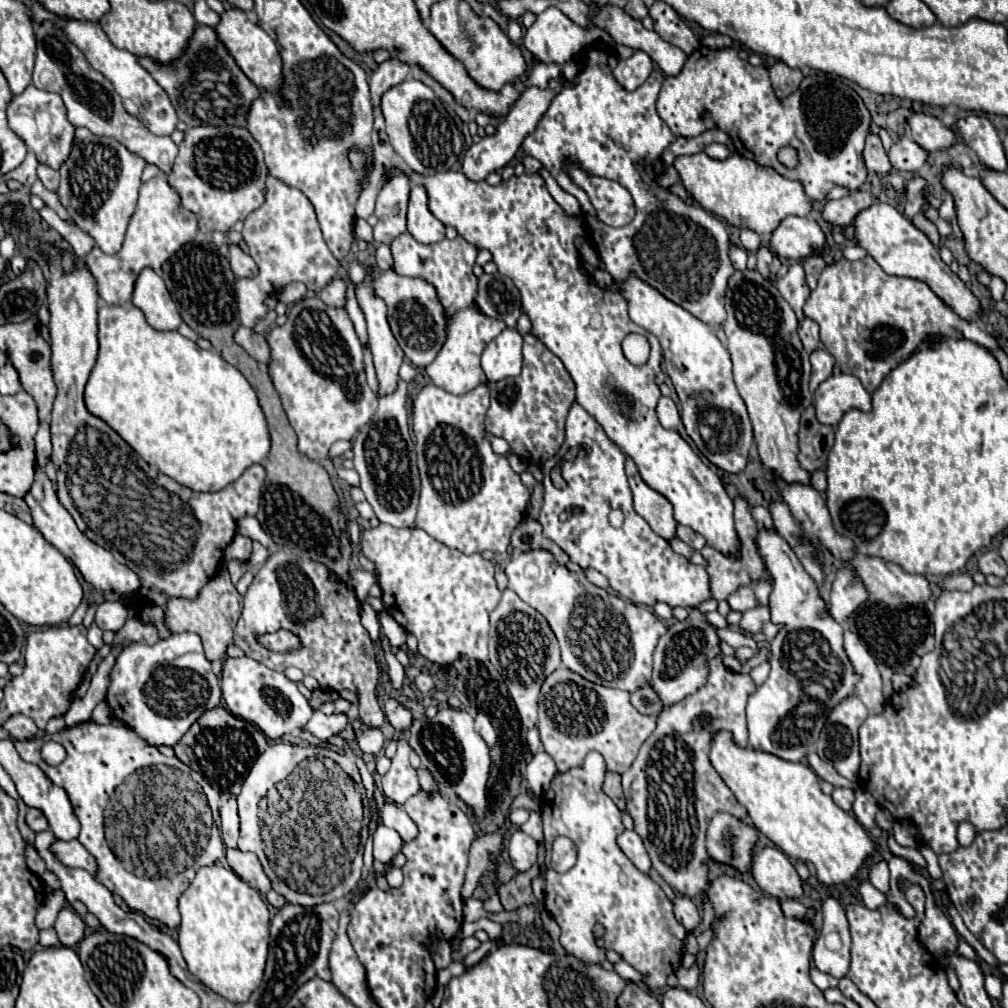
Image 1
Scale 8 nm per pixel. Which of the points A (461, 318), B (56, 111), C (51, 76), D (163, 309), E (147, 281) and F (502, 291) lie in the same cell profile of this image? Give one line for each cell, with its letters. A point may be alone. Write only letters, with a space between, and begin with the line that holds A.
A
B
C
D E
F

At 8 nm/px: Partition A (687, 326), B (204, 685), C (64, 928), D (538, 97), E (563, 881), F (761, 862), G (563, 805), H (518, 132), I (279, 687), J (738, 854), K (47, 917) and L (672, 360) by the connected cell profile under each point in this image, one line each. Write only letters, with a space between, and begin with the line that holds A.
A L
B
C
D H
E G
F
I
J
K

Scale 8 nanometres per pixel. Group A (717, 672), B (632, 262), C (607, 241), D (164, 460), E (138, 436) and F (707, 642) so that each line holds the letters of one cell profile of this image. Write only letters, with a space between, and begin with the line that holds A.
A
B C
D E
F

